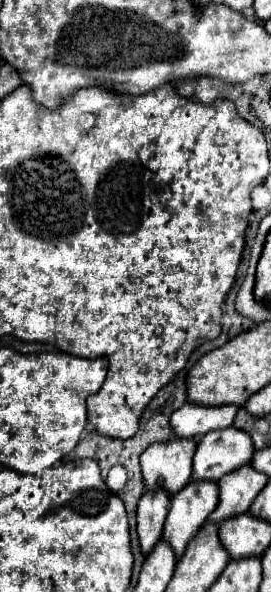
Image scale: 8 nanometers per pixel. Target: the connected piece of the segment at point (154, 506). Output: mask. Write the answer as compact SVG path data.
M155 489L151 493L143 493L137 505L137 535L141 553L149 555L161 539L163 523L167 517L169 497L163 489Z

